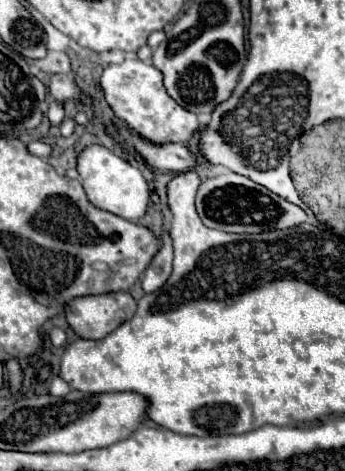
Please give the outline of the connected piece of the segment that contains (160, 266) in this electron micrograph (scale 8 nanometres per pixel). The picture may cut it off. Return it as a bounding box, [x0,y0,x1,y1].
[141,234,173,294]

